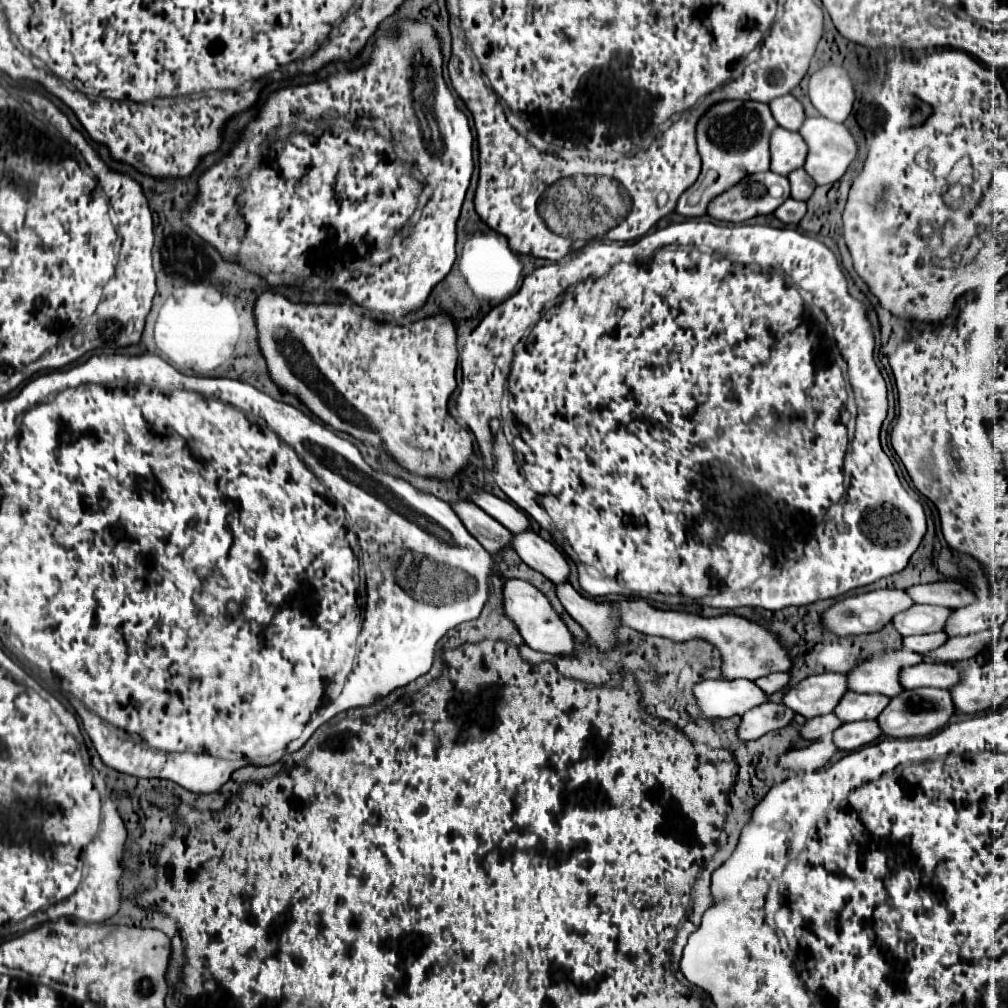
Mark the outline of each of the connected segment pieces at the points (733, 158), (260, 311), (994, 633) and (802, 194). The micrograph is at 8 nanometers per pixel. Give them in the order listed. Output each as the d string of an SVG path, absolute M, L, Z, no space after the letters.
M720 101L714 103L696 125L698 153L702 157L702 173L692 187L688 187L676 205L676 211L684 217L702 217L710 199L724 189L736 185L744 175L768 171L770 167L770 149L768 137L776 127L768 105L758 101Z
M264 293L264 295L258 297L256 307L254 307L254 315L256 315L258 333L260 333L258 343L260 343L262 355L266 357L272 379L282 389L286 389L288 393L298 395L302 399L302 403L314 415L318 415L326 425L330 425L336 431L350 433L352 437L368 443L378 457L384 457L384 455L390 453L400 465L404 465L412 473L418 473L418 475L424 475L424 477L450 479L462 467L466 467L468 459L472 457L472 435L466 427L458 425L448 415L448 397L456 389L454 369L456 369L456 359L458 359L458 353L456 353L456 327L454 327L454 323L450 323L450 319L446 319L444 315L436 315L436 317L430 317L430 319L422 319L418 323L390 325L390 322L379 323L369 317L360 317L358 313L354 313L346 305L296 305L296 303L290 303L288 299L284 299L282 295L274 295L274 293Z
M988 629L988 631L966 635L966 637L952 637L942 647L938 647L926 655L932 659L938 659L940 663L958 663L958 661L974 657L988 643L994 643L996 639L998 639L998 629Z
M804 169L792 171L788 175L788 181L790 181L790 189L792 189L792 199L798 199L798 201L806 201L816 187L816 183L806 175Z

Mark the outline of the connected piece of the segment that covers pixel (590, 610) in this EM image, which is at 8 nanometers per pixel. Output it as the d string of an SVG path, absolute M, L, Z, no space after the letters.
M568 581L556 585L556 595L564 609L586 629L586 633L602 651L608 651L616 645L614 629L620 625L612 617L612 603L586 599Z

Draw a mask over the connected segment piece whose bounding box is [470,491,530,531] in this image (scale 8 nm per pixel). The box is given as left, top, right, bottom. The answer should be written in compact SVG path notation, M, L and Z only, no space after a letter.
M474 491L474 493L470 493L470 499L480 509L484 509L490 517L496 517L506 529L510 529L510 531L530 529L528 517L518 507L514 507L512 503L502 501L502 499L494 497L492 493L486 493L486 491Z

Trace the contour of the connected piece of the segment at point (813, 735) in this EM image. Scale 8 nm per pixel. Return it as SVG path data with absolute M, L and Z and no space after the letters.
M820 715L820 717L812 717L808 719L802 729L800 729L800 737L802 739L808 739L808 741L814 741L814 739L820 739L820 737L826 737L830 735L836 727L840 727L840 721L836 719L836 715Z

